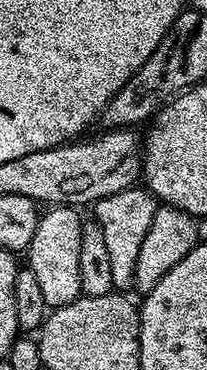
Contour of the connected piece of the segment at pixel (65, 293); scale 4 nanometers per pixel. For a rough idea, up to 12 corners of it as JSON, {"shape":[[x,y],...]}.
{"shape":[[80,211],[40,217],[25,251],[48,308],[81,288]]}

